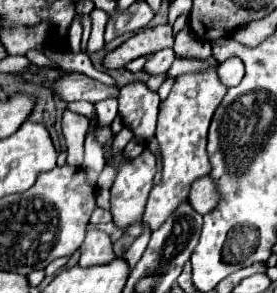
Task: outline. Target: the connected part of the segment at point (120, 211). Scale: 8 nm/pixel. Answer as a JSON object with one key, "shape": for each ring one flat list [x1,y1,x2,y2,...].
{"shape":[[97,125,95,127,95,139,97,143,103,147,103,155,107,159,107,165,113,165,117,175,115,175,115,181,111,185,111,215,113,215,113,221,119,229,125,229,137,221,141,221,141,213,145,209,145,201,147,201,147,195,153,187,153,177,155,177,155,155,149,151,149,149,143,149,143,153,139,157,133,157,133,159,127,159,123,151,119,153,113,153,113,141,115,141,115,133,111,131,109,125]]}

